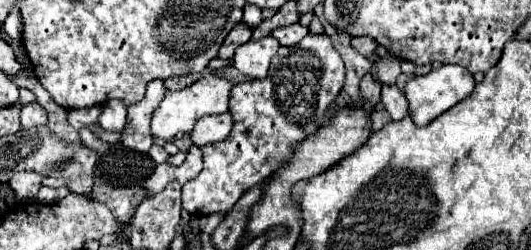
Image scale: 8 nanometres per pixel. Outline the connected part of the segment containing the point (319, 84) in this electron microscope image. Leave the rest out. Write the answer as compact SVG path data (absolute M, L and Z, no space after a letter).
M308 34L298 46L282 46L274 56L270 72L264 80L248 80L232 86L230 114L234 118L234 130L230 132L230 138L210 146L202 146L204 168L194 180L182 186L182 206L196 216L212 212L228 212L246 190L250 190L252 186L274 174L274 170L290 162L300 142L318 132L318 128L326 120L330 104L334 104L336 96L340 94L344 80L346 80L344 62L340 54L334 50L328 36Z

